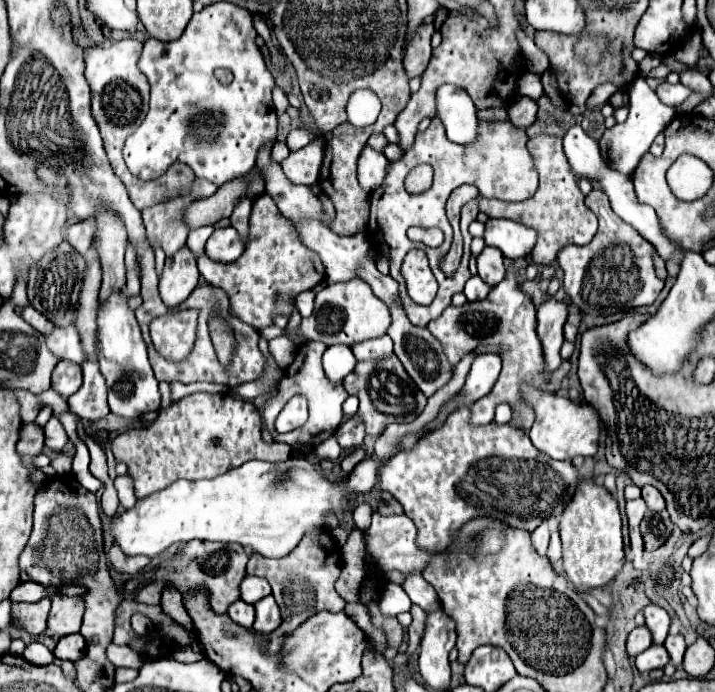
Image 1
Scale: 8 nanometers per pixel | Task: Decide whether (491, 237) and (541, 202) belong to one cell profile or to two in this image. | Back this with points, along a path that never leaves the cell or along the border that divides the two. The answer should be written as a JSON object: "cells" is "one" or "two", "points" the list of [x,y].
{"cells":"two","points":[[490,219],[511,219],[523,223],[528,227],[536,229],[537,243],[535,249],[532,249],[531,256],[529,259]]}

